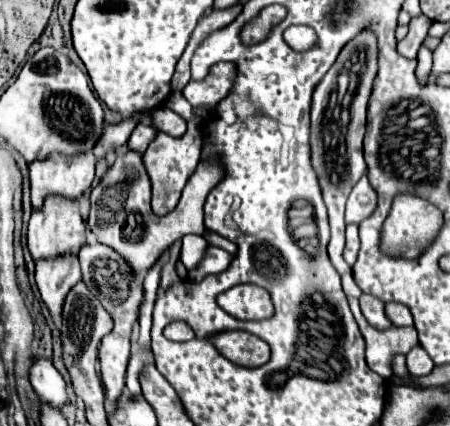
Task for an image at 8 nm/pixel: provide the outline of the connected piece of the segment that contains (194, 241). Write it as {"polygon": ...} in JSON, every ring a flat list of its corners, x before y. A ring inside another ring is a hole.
{"polygon":[[188,234,182,238,179,259,187,270,194,270,204,256,208,242,203,236]]}

